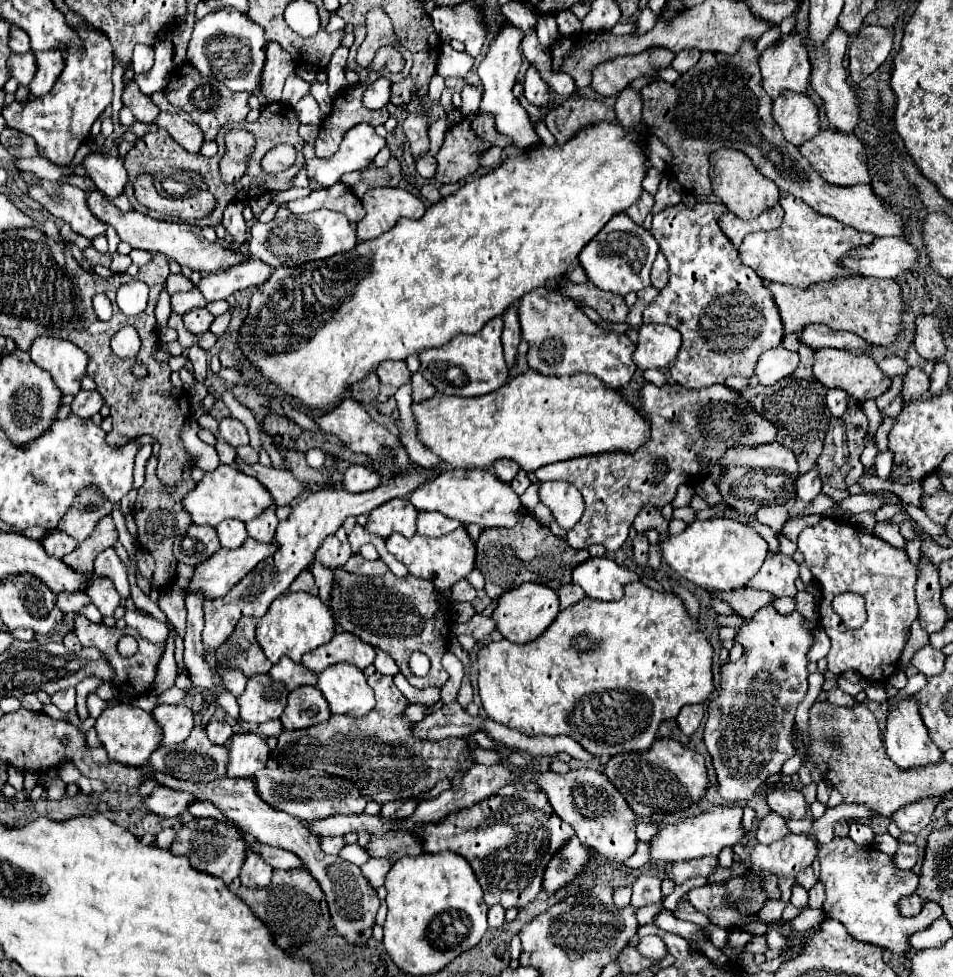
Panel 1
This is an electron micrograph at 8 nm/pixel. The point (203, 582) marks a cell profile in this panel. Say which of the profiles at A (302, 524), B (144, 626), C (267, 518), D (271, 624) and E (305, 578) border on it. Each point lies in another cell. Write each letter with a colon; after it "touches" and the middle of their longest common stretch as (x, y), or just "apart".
A: touches (247, 573)
B: apart
C: touches (260, 540)
D: apart
E: apart

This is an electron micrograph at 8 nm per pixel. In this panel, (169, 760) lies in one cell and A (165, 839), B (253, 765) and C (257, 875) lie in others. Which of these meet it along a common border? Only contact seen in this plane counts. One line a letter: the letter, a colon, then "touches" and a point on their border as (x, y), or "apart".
A: apart
B: touches (227, 760)
C: apart

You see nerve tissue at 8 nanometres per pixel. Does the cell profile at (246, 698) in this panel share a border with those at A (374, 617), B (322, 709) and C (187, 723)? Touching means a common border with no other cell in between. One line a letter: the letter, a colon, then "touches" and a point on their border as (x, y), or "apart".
A: apart
B: touches (286, 703)
C: apart

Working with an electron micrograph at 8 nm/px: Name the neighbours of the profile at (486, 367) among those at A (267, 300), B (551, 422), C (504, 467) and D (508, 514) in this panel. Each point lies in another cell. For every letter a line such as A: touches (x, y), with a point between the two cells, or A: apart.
A: touches (461, 333)
B: touches (476, 395)
C: apart
D: apart

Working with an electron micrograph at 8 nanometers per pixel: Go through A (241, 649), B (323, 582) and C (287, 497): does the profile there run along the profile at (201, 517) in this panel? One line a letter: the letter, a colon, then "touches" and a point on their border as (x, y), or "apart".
A: apart
B: apart
C: touches (257, 480)

